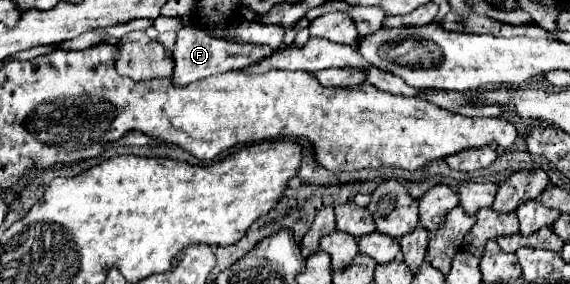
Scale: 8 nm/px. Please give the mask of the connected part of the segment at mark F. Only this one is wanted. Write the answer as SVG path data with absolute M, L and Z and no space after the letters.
M159 16L153 22L156 30L175 30L178 35L176 46L174 46L174 74L172 74L172 84L176 86L186 86L190 82L214 76L214 74L224 74L230 70L240 70L246 66L252 66L254 62L270 56L274 50L270 46L252 46L252 44L236 44L228 42L216 36L210 36L192 25L183 25L180 18Z

